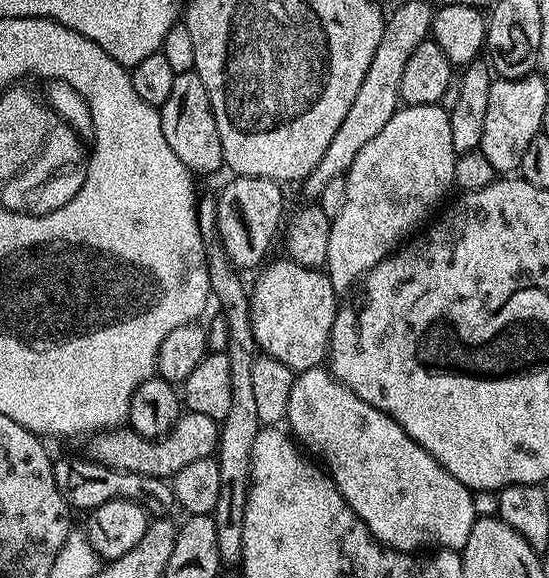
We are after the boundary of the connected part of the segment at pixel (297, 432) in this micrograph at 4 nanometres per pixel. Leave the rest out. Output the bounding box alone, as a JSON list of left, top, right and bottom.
[287,366,479,553]

